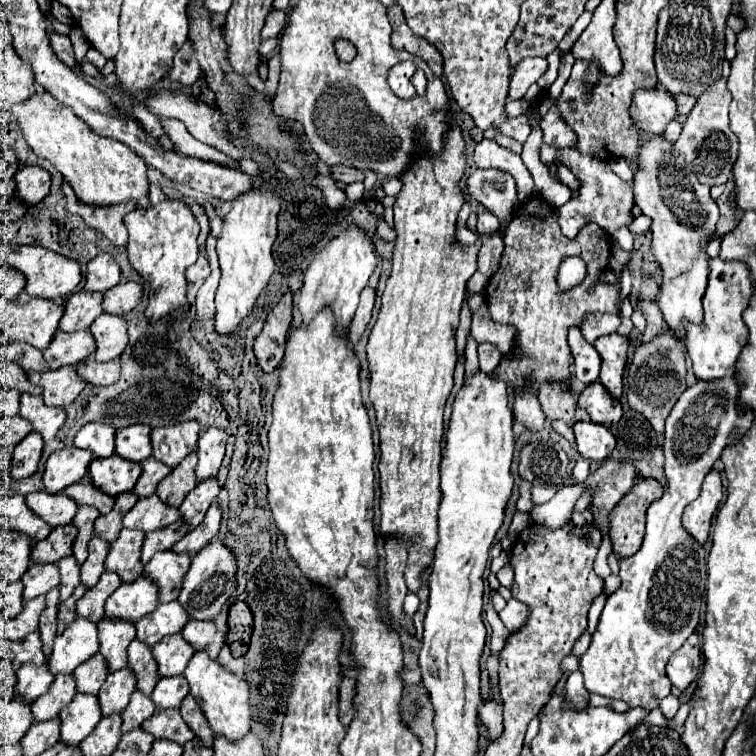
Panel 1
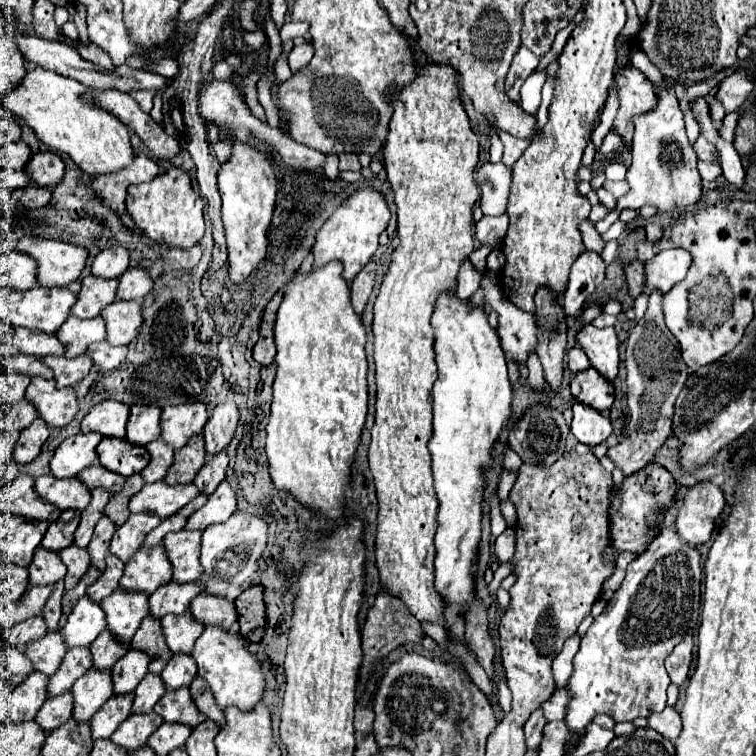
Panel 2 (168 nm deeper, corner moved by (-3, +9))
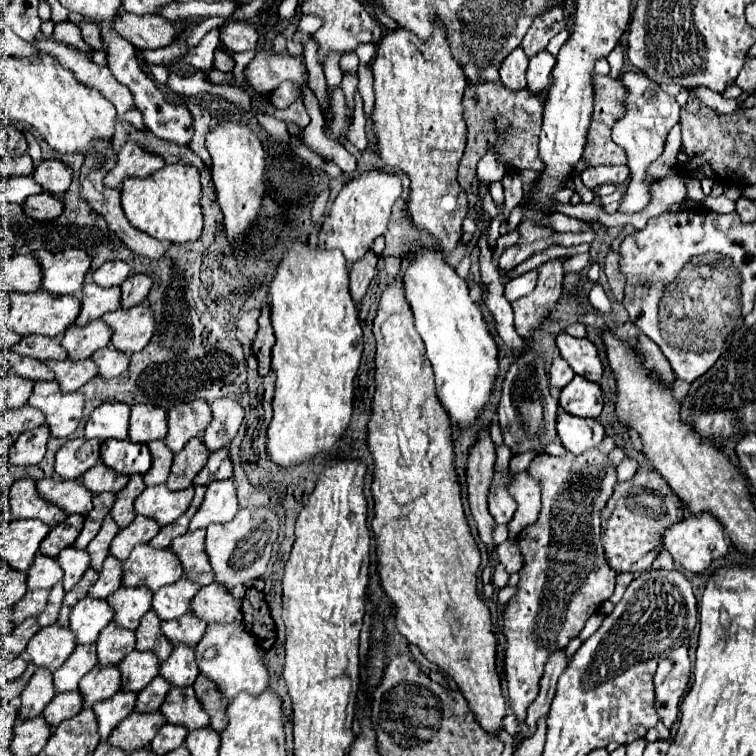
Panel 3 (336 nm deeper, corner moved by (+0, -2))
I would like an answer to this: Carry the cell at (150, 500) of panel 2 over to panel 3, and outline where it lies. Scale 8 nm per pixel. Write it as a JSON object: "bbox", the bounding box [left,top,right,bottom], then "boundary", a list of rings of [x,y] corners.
{"bbox":[134,484,194,526],"boundary":[[[164,484],[150,486],[138,496],[138,500],[134,502],[134,510],[140,516],[156,520],[160,526],[168,526],[188,510],[192,496],[194,488],[170,492]]]}

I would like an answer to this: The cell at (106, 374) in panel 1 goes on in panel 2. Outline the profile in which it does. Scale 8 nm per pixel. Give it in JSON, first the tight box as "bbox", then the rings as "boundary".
{"bbox":[87,341,127,371],"boundary":[[[99,341],[99,343],[89,345],[87,355],[95,361],[95,365],[101,371],[111,371],[111,369],[117,369],[125,361],[127,347],[113,347],[107,341]]]}

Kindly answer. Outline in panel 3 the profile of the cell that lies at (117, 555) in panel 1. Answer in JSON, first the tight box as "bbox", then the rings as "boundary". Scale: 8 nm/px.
{"bbox":[110,516,160,562],"boundary":[[[136,516],[128,528],[124,528],[116,534],[116,538],[110,544],[110,554],[114,558],[118,558],[120,562],[124,562],[130,556],[134,546],[150,542],[158,532],[160,532],[160,526],[152,518]]]}

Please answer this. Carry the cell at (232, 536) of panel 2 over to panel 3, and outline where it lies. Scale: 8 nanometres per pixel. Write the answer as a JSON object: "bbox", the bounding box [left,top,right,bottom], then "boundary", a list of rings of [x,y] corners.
{"bbox":[206,508,278,590],"boundary":[[[268,508],[240,510],[228,524],[210,524],[206,528],[206,554],[214,572],[214,582],[232,590],[238,584],[252,584],[262,578],[272,554],[272,544],[278,538],[278,518]]]}

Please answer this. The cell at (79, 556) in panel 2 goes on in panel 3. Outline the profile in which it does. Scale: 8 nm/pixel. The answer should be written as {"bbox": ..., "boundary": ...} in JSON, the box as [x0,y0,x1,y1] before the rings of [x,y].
{"bbox":[58,548,90,592],"boundary":[[[64,548],[58,554],[58,564],[64,570],[64,590],[70,592],[82,578],[82,574],[90,568],[90,558],[86,550],[76,548]]]}

